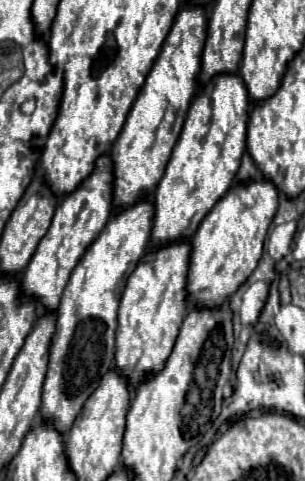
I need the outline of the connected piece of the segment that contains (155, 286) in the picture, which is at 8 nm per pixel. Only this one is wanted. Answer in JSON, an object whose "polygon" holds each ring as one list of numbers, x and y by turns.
{"polygon":[[175,242,153,254,145,254,127,280,119,306,115,370,127,380,127,388,131,392,137,390,147,376,161,372,167,356,171,356,183,316,187,314,185,278,189,268,189,252,189,242]]}

